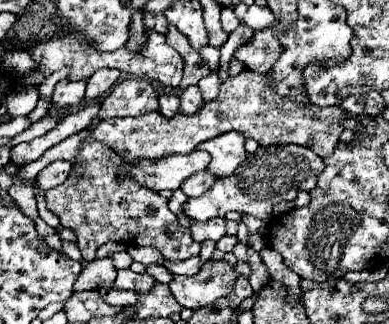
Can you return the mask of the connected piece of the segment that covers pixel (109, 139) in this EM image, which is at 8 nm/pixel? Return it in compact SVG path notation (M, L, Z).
M243 69L239 75L227 77L227 81L221 85L219 95L213 101L205 103L195 115L175 115L167 119L161 113L145 113L141 117L105 119L93 131L87 131L87 129L79 131L67 137L65 141L53 145L37 161L21 167L17 175L33 181L43 167L47 167L49 163L57 159L73 163L87 137L93 137L99 143L105 143L117 155L133 163L139 159L159 161L161 157L167 157L173 153L191 153L197 149L199 143L213 139L227 131L239 131L245 137L259 141L259 145L263 147L281 145L281 143L297 143L297 145L313 149L321 159L325 159L337 147L339 135L345 129L343 127L345 119L347 119L347 111L341 105L331 105L331 107L313 105L309 97L303 95L299 89L291 89L289 97L281 97L275 91L275 87L269 85L269 75Z

